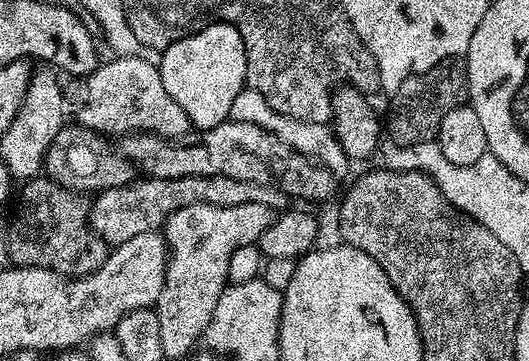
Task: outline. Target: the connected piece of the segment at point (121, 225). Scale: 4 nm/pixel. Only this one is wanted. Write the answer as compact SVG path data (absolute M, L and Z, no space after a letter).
M139 177L124 187L114 187L98 192L91 205L91 227L107 242L118 245L137 237L137 233L159 231L168 217L185 205L204 203L205 205L249 205L260 203L272 209L288 206L289 197L278 187L266 187L256 183L237 181L233 177L177 177L176 179L152 179Z

